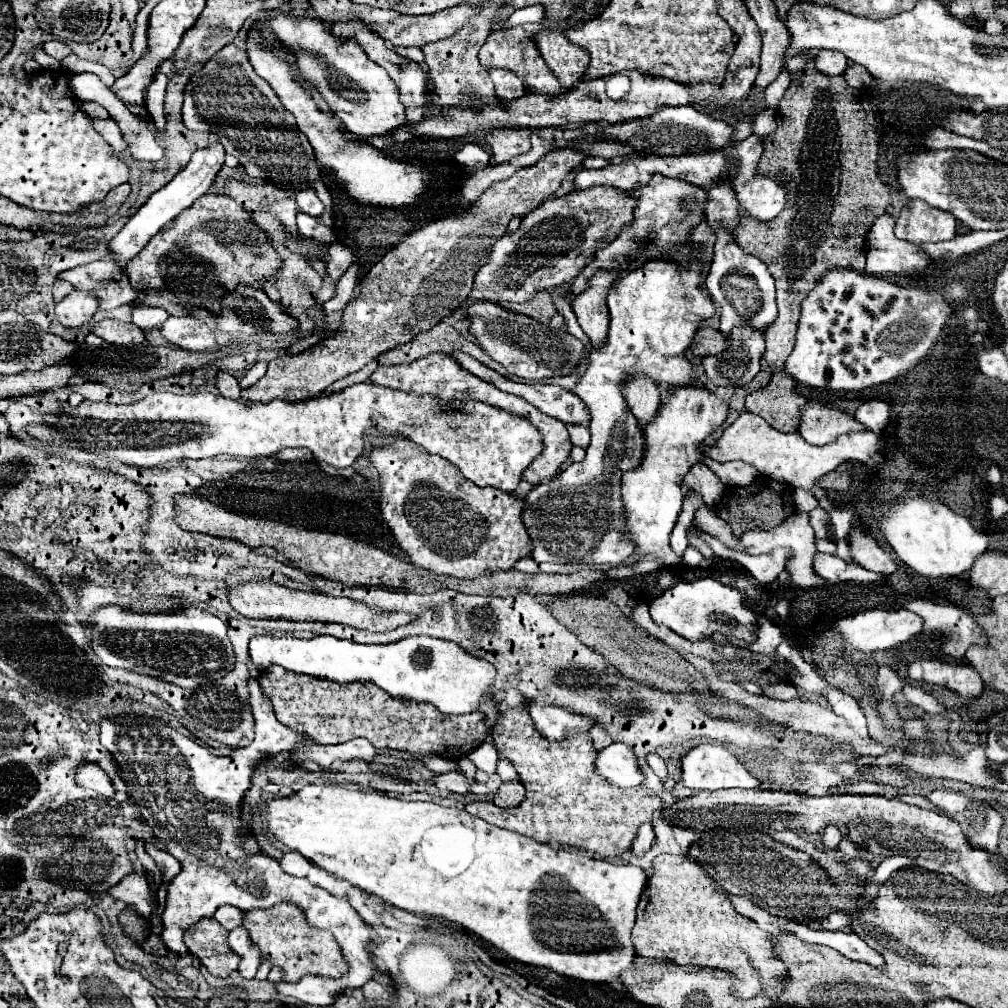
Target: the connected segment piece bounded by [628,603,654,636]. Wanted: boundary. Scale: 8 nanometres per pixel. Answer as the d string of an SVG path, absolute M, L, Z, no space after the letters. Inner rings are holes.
M640 603L633 608L633 614L628 620L640 624L644 630L648 630L652 636L654 636L654 622L650 616L648 605L645 603Z

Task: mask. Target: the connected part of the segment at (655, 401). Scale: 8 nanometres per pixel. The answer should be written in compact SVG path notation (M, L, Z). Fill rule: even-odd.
M632 376L624 386L622 394L638 420L638 426L644 430L650 420L654 420L660 408L660 390L658 386L644 376Z

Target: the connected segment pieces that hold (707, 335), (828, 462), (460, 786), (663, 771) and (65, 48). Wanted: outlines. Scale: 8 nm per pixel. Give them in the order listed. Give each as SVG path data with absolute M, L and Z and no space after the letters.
M700 328L700 332L694 336L690 344L690 350L698 356L720 354L726 350L726 336L714 328Z
M742 412L736 422L724 430L722 438L713 446L700 444L702 453L710 456L712 460L718 462L728 462L728 460L742 460L746 464L752 464L760 474L778 480L778 482L788 482L798 488L812 486L814 480L818 480L822 474L834 470L846 460L860 460L866 462L874 452L880 450L882 438L876 432L862 430L862 432L850 432L838 438L834 444L826 446L810 446L806 440L794 432L794 434L784 434L772 428L764 418L758 418L756 414Z
M458 770L440 774L440 776L436 778L436 786L438 786L440 790L448 790L448 792L456 792L456 794L468 794L474 784L476 784L476 780L466 778L466 776L464 776L462 772L458 772Z
M650 754L650 756L648 756L648 764L650 764L650 768L654 770L654 774L660 776L660 780L666 780L666 778L668 778L668 768L666 768L664 758L660 758L658 754Z
M44 42L44 50L46 54L50 54L56 60L64 60L70 54L70 46L66 42Z

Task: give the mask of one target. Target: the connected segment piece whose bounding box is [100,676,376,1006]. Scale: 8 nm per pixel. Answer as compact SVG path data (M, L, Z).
M258 676L250 678L250 706L256 720L256 740L248 748L234 750L228 756L210 754L204 746L182 736L168 724L136 714L102 720L100 742L114 754L144 822L154 830L154 836L164 842L166 852L182 864L180 874L172 878L168 886L166 908L160 916L164 924L164 944L172 952L186 954L186 930L200 918L212 918L216 908L224 904L240 910L270 908L282 902L296 904L306 912L306 922L312 928L324 928L336 936L342 956L346 956L348 970L346 976L340 976L338 980L326 976L304 976L294 984L276 984L276 988L280 994L294 996L306 1004L326 1006L334 1002L336 994L342 994L346 988L360 988L372 978L372 972L376 970L368 950L372 938L368 926L346 898L336 898L320 886L310 884L306 878L286 874L276 858L270 858L264 852L250 854L240 844L244 790L250 790L258 764L282 754L284 750L294 754L296 748L308 746L304 744L302 732L292 732L278 722L274 706L262 696Z

